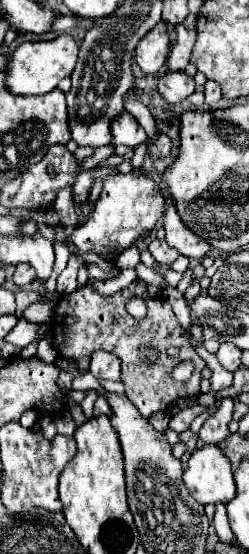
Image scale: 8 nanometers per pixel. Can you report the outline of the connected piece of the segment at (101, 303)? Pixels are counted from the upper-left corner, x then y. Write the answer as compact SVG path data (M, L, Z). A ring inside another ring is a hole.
M82 286L76 292L58 298L52 320L52 338L58 354L64 360L76 364L80 374L88 372L88 362L94 348L114 352L122 360L122 384L126 386L126 396L144 418L150 418L154 412L166 410L178 398L200 394L200 372L206 368L206 362L194 352L188 340L188 330L182 328L182 324L174 316L172 306L162 296L150 298L146 290L134 292L132 288L120 290L112 296L100 296L90 286ZM132 296L146 300L148 312L144 318L134 318L128 314L126 304ZM170 346L176 346L180 354L168 356ZM180 360L192 360L196 366L192 378L186 382L174 382L170 378L172 368Z

